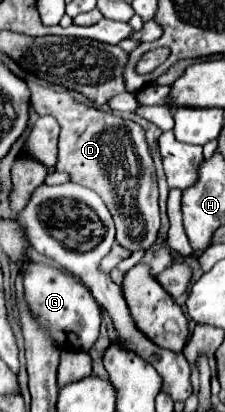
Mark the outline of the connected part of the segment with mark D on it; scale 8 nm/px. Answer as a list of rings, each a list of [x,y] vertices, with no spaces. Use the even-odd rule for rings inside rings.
[[[29,82],[31,106],[35,112],[39,116],[53,116],[61,126],[57,172],[67,172],[71,182],[87,186],[101,196],[115,220],[117,244],[131,252],[149,250],[159,234],[159,194],[155,164],[143,128],[131,120],[73,100],[69,91],[62,87],[51,90]],[[75,128],[83,130],[77,130],[75,134]]]

